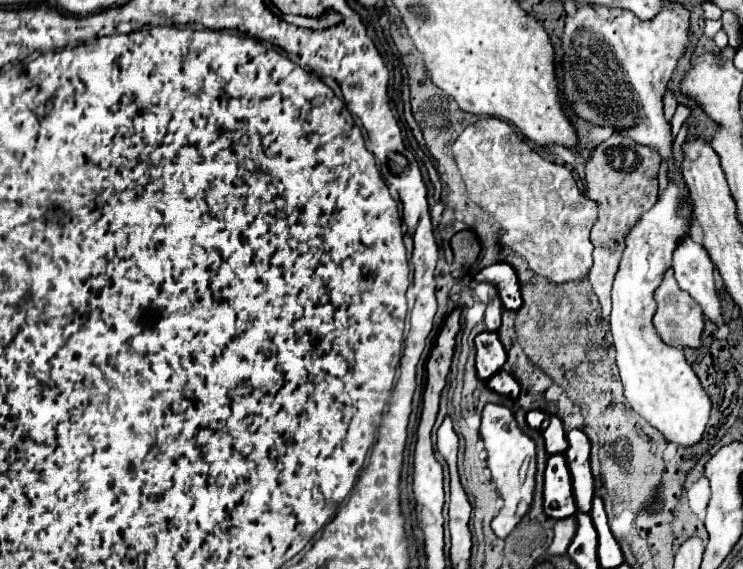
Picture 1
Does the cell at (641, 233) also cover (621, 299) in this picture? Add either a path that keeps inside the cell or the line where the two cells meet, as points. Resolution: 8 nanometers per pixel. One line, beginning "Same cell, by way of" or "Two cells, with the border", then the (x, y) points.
Same cell, by way of (627, 289)

